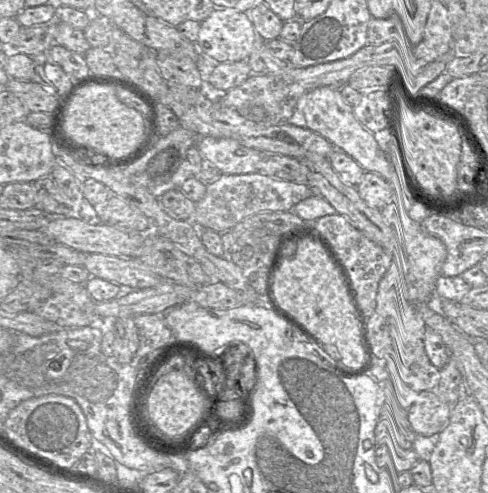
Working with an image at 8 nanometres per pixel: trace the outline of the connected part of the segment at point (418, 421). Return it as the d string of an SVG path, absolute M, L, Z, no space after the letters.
M433 390L422 391L417 401L407 409L414 431L423 437L439 434L447 425L452 405L439 399Z

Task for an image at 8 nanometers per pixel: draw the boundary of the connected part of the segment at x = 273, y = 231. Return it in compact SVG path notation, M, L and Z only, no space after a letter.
M283 211L249 216L221 235L223 257L241 267L255 291L262 294L266 290L268 302L274 302L271 297L272 273L282 250L291 241L317 236L317 231L311 223L307 223L293 211Z

